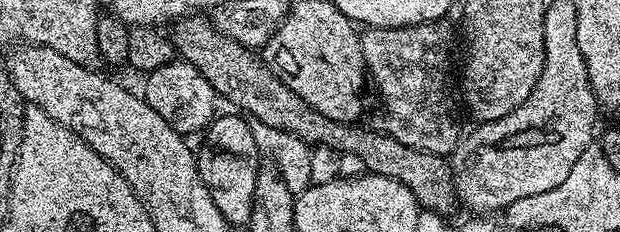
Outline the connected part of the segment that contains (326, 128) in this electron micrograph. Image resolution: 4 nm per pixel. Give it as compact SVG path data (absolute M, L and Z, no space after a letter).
M209 16L184 17L180 21L173 22L172 29L174 29L172 40L175 54L181 60L187 61L192 67L196 67L200 71L200 75L204 75L204 79L208 79L208 83L214 88L215 94L221 100L223 97L224 100L231 101L235 105L231 106L235 110L241 111L247 118L260 123L268 123L268 127L276 127L280 131L288 131L311 147L323 145L324 147L332 147L338 154L360 155L360 160L364 163L367 173L384 175L388 179L396 179L400 183L404 183L404 187L408 187L412 191L412 195L422 209L431 209L434 213L446 215L449 214L449 209L456 205L456 190L452 180L452 170L446 157L437 157L435 153L425 153L424 151L416 151L412 147L404 147L404 143L396 143L396 139L389 137L385 131L373 133L370 129L357 129L359 127L357 124L333 121L324 115L320 115L320 111L316 111L311 105L304 103L304 99L300 99L300 95L292 92L268 68L265 60L255 50L245 49L233 37L227 37L225 33L218 30L218 26Z

